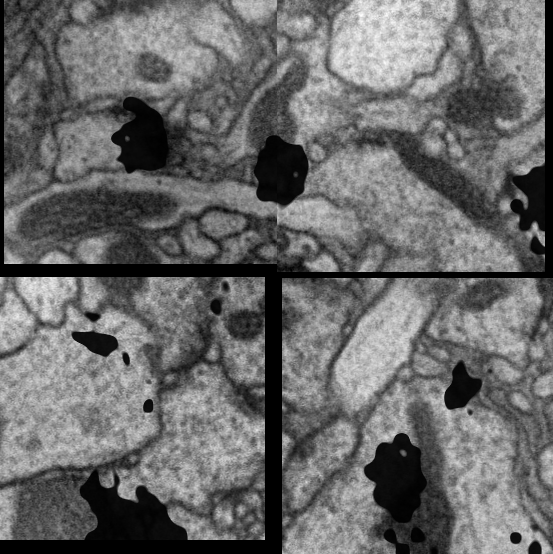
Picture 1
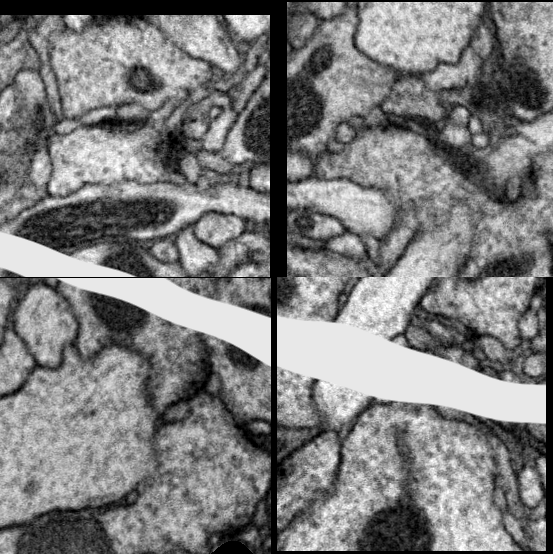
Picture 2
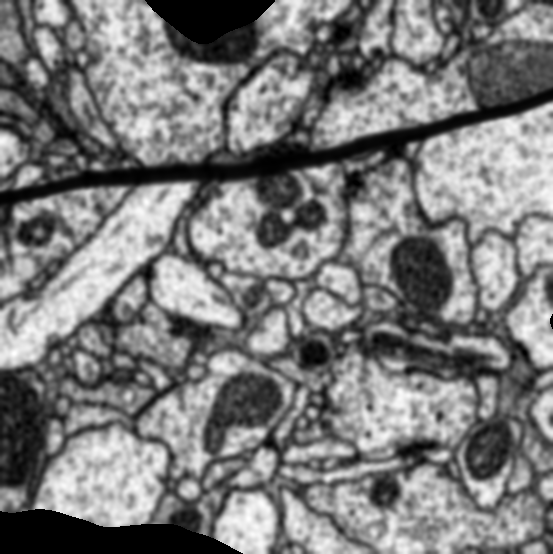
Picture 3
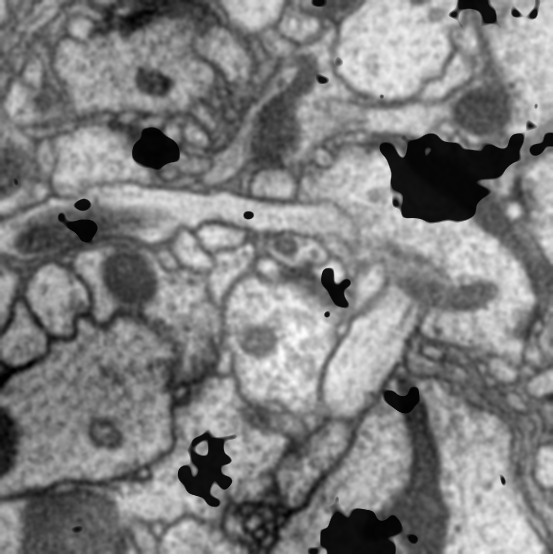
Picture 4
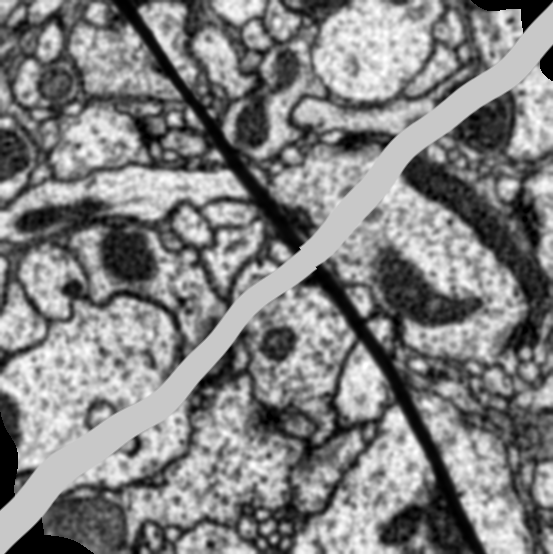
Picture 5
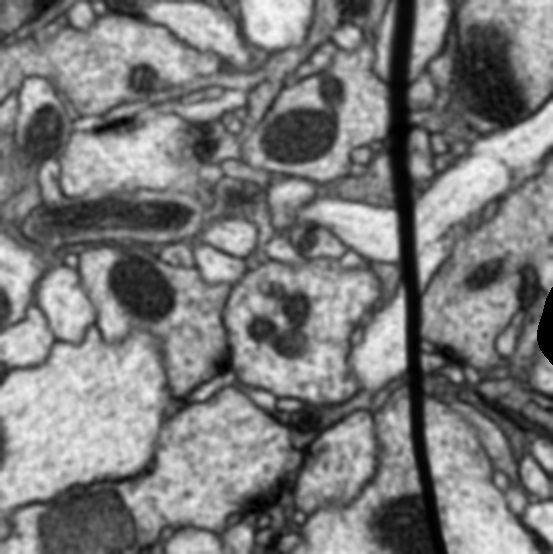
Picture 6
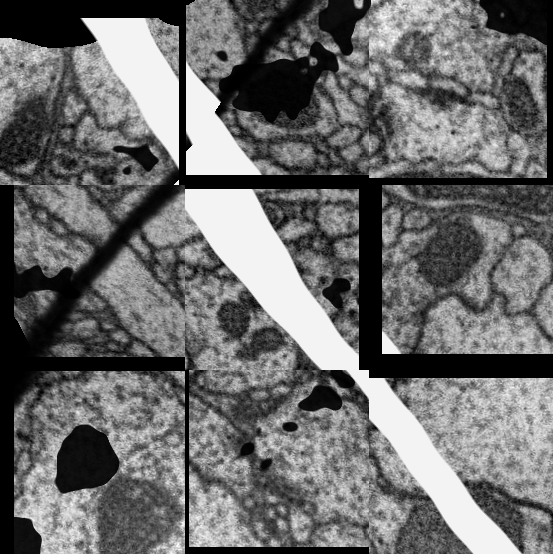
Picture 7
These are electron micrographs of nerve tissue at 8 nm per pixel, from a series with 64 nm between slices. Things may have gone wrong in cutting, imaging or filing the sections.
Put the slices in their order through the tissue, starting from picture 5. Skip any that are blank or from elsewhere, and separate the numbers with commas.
5, 4, 1, 2, 7, 6, 3

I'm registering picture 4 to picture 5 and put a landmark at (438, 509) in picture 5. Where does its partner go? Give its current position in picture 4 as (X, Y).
(413, 507)

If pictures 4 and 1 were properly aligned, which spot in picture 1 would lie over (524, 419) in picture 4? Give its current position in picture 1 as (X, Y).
(529, 419)

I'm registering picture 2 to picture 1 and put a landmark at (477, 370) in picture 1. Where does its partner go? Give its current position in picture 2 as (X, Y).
(469, 348)

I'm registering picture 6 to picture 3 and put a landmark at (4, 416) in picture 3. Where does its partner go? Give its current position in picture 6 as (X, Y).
(500, 84)

